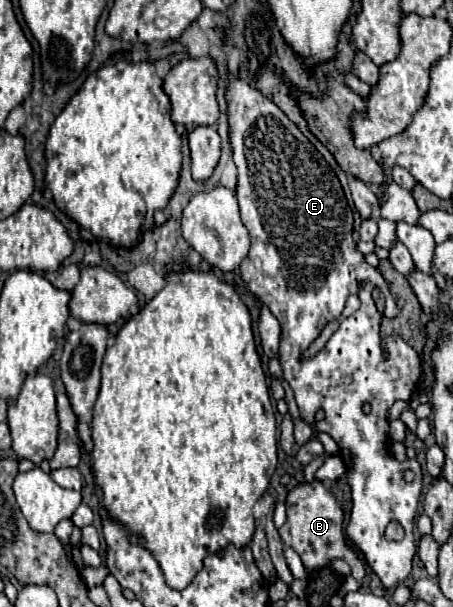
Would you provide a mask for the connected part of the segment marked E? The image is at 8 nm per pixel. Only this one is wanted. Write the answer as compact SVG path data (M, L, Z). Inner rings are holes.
M236 78L236 80L228 86L226 100L228 100L228 122L230 122L230 128L232 128L232 138L230 138L230 142L232 142L232 148L234 148L234 164L238 166L236 196L238 196L238 204L240 204L242 222L244 222L244 226L248 228L248 232L250 232L250 236L252 236L252 248L250 248L248 256L246 256L246 258L242 260L242 264L240 264L242 280L246 282L248 290L250 290L254 296L258 296L260 302L266 304L266 306L270 308L270 312L272 312L272 314L280 320L280 324L282 324L280 364L282 364L282 370L284 370L284 380L286 380L286 382L292 386L292 390L294 390L296 404L298 404L298 408L300 408L300 416L302 416L306 422L312 422L312 420L314 420L314 414L324 406L324 414L326 414L326 416L324 416L324 420L316 422L316 428L322 430L322 432L328 432L328 434L334 438L334 442L338 444L338 448L340 448L338 454L340 454L340 458L344 460L344 466L346 466L346 472L348 472L348 486L350 486L350 492L352 492L352 512L350 512L348 526L346 526L346 536L350 538L352 544L356 544L356 546L360 548L360 552L364 554L368 566L378 574L378 578L382 580L384 588L392 588L392 586L404 582L404 580L408 578L410 570L412 570L412 558L414 558L414 554L416 554L416 542L414 542L414 532L412 532L412 530L414 530L414 518L416 518L416 510L418 510L418 500L420 500L420 494L422 494L422 470L420 470L418 464L414 464L414 466L416 466L416 468L412 468L412 470L416 470L414 480L412 480L412 482L406 482L406 480L404 480L404 470L408 470L410 466L408 466L408 464L400 464L400 462L390 454L390 450L388 450L388 442L390 442L388 428L390 428L390 424L388 424L386 414L388 414L390 406L392 406L396 400L400 400L400 398L402 398L402 400L410 400L412 392L416 390L416 382L418 382L418 378L420 378L420 358L418 358L416 350L414 350L408 342L404 342L404 340L398 340L398 352L392 352L392 350L388 352L388 350L384 348L384 340L382 340L382 334L380 334L382 312L378 312L378 308L376 308L376 304L374 304L374 298L372 298L372 282L370 282L372 276L380 276L380 272L378 272L376 268L368 266L368 262L364 260L364 254L356 248L356 242L354 242L354 238L352 238L352 230L354 230L352 208L348 206L348 200L346 200L346 196L344 196L344 190L342 190L342 186L340 186L340 182L338 182L334 170L330 168L330 164L324 160L324 156L322 156L322 154L312 146L312 142L298 130L298 126L296 126L294 122L290 122L290 120L286 118L286 114L284 114L282 110L278 110L278 106L274 106L274 102L270 102L264 94L258 94L258 90L250 90L250 86L246 86L246 82L242 82L240 78ZM350 294L356 294L356 296L360 298L360 304L362 304L362 306L360 306L352 316L342 318L342 310L344 310L344 304L346 304L346 300L348 300ZM332 320L340 320L340 324L338 324L338 330L336 330L336 332L330 336L330 340L326 342L326 346L324 346L310 362L300 362L298 356L320 336L320 332L324 330L324 326L326 326L328 322L332 322ZM366 402L370 404L370 412L368 412L368 414L362 410L362 406L364 406ZM392 520L400 522L402 528L404 528L404 540L400 540L400 542L388 542L388 540L384 538L384 530L386 530L386 526L388 526Z

